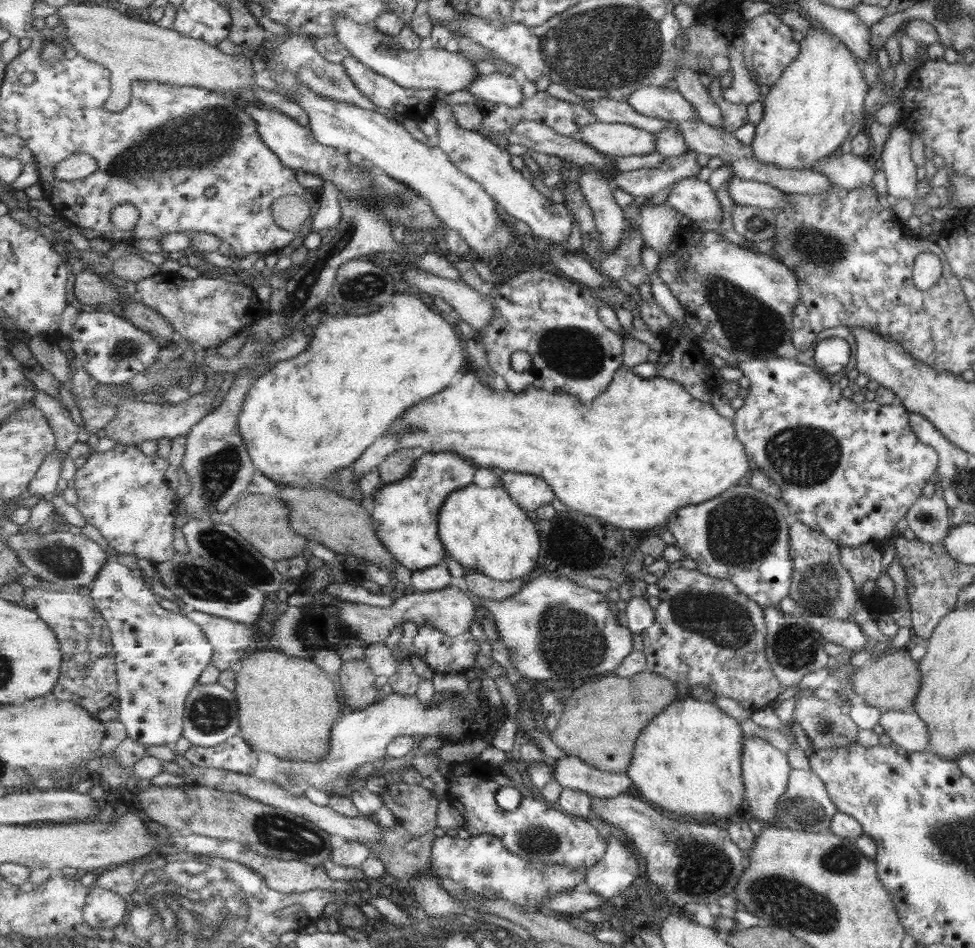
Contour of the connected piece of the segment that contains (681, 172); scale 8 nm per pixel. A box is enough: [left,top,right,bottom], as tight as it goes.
[613,149,706,199]

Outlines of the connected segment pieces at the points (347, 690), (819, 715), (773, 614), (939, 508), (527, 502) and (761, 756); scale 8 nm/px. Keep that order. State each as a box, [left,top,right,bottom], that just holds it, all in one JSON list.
[[335,659,382,711],[792,690,859,748],[766,607,829,688],[904,496,951,543],[501,471,556,511],[742,736,792,825]]

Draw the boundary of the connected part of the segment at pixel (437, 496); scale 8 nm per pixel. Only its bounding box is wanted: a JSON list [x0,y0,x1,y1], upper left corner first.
[370,451,479,572]

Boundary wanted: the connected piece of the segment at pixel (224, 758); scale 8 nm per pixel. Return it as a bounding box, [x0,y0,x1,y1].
[183,734,259,774]

